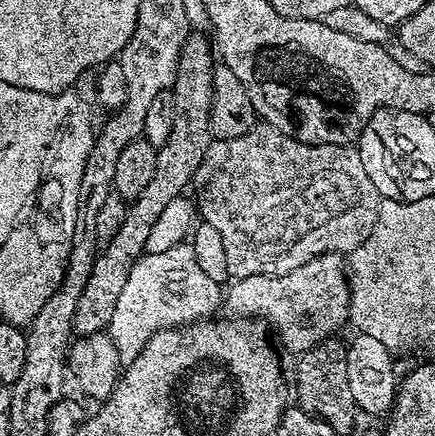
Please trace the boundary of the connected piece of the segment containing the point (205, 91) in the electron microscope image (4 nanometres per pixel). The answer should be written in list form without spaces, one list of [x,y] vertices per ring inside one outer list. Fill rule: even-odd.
[[[193,31],[183,43],[175,83],[171,90],[175,103],[175,123],[171,123],[171,135],[167,143],[163,143],[157,150],[155,175],[151,175],[147,187],[143,187],[137,200],[126,208],[123,227],[119,227],[119,235],[104,242],[93,258],[87,287],[83,287],[83,295],[79,295],[79,307],[75,307],[74,334],[99,333],[108,330],[113,324],[119,295],[123,295],[123,287],[127,287],[127,275],[131,275],[131,267],[135,267],[137,260],[146,252],[151,227],[162,215],[164,208],[172,200],[182,196],[186,192],[185,188],[188,190],[192,186],[195,171],[199,171],[199,163],[203,163],[207,147],[215,140],[211,131],[215,49],[210,38],[206,34],[205,37]]]

